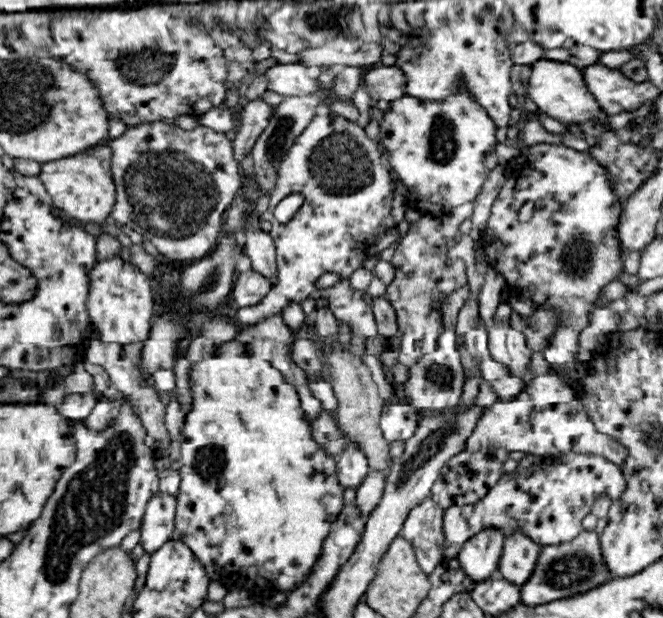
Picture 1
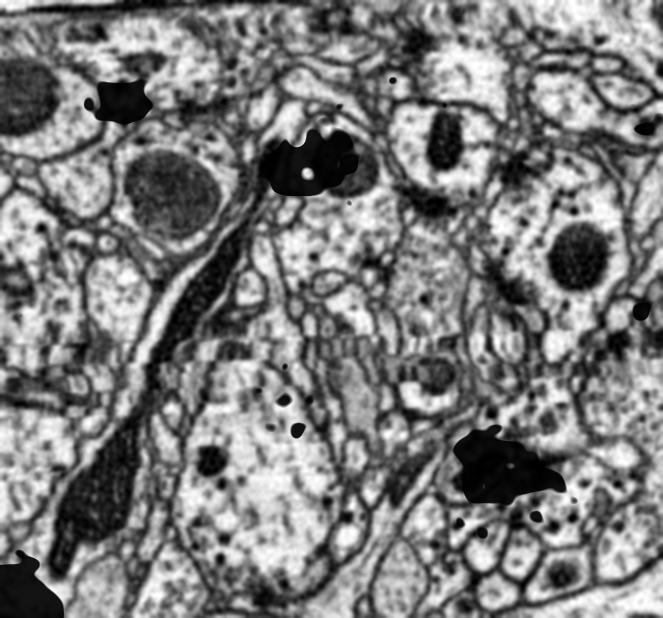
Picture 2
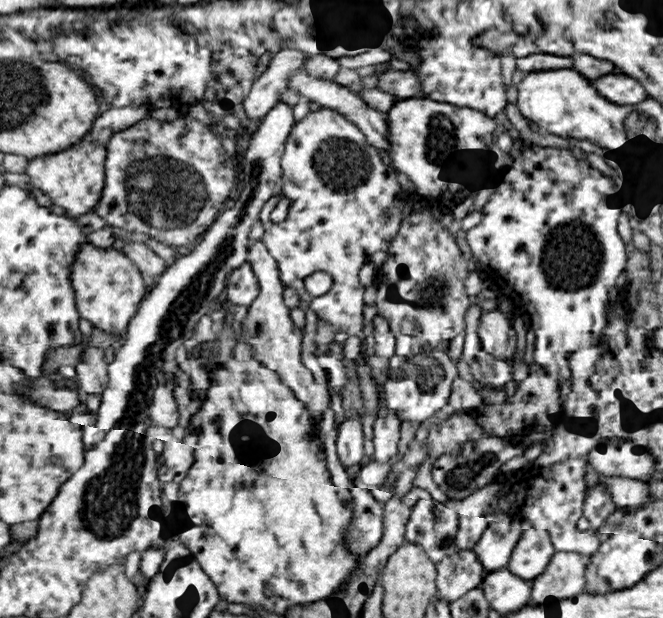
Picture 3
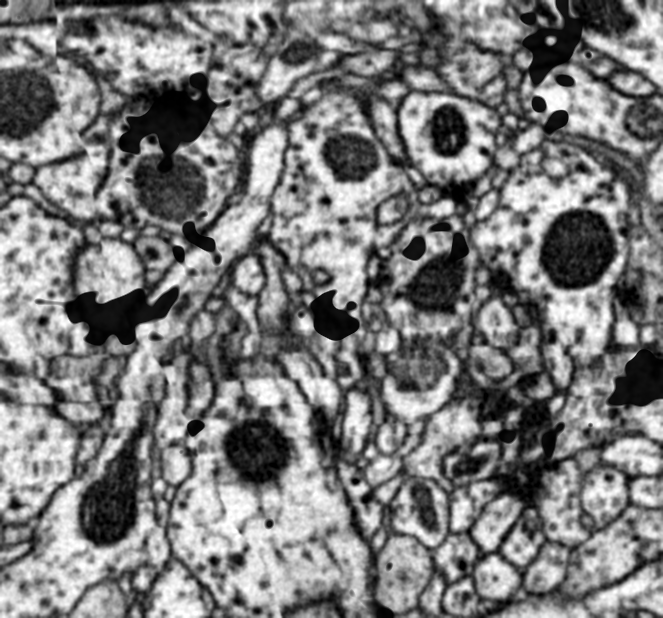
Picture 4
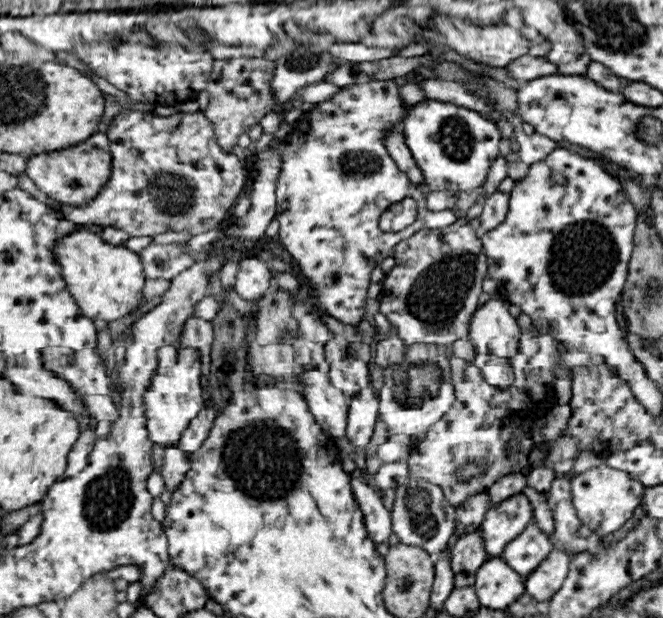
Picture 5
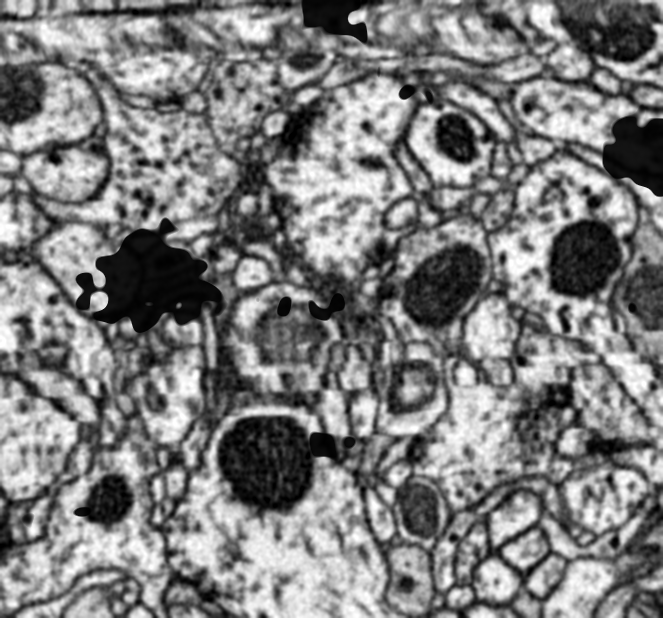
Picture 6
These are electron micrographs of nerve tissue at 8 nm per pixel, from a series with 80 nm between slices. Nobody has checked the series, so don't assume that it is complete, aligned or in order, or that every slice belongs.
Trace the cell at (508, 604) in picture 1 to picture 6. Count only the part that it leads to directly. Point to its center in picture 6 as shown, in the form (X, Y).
(495, 583)

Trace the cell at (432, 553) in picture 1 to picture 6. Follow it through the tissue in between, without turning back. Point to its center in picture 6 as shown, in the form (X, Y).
(422, 513)

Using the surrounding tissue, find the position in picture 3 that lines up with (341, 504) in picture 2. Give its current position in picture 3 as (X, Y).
(348, 505)

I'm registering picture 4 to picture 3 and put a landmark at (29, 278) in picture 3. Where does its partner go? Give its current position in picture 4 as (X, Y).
(39, 288)

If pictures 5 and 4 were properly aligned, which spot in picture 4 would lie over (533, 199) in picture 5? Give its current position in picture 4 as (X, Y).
(530, 190)

